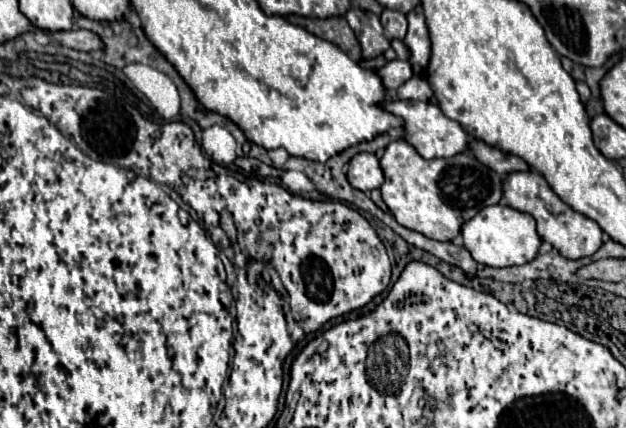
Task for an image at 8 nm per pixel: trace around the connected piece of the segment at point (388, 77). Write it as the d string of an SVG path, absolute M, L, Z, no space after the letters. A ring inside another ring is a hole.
M392 60L388 62L384 68L378 70L378 74L382 76L384 86L394 94L404 82L408 82L414 76L412 64L404 62L404 60Z

